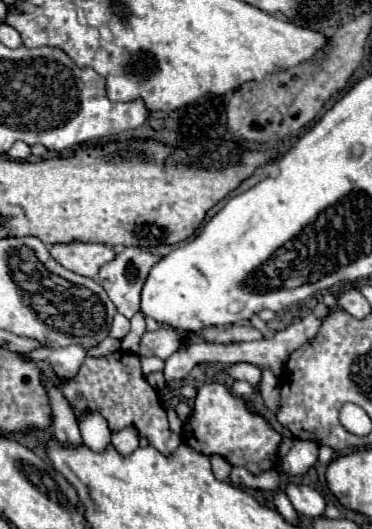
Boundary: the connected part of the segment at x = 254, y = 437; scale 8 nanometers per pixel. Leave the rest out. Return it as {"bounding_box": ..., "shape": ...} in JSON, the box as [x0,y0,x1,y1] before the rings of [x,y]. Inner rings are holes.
{"bounding_box":[182,383,282,473],"shape":[[[210,383],[198,389],[192,415],[184,421],[182,441],[202,455],[222,455],[230,465],[246,467],[252,473],[272,469],[278,459],[282,435],[258,413],[248,411],[242,397],[236,397],[226,385]]]}

